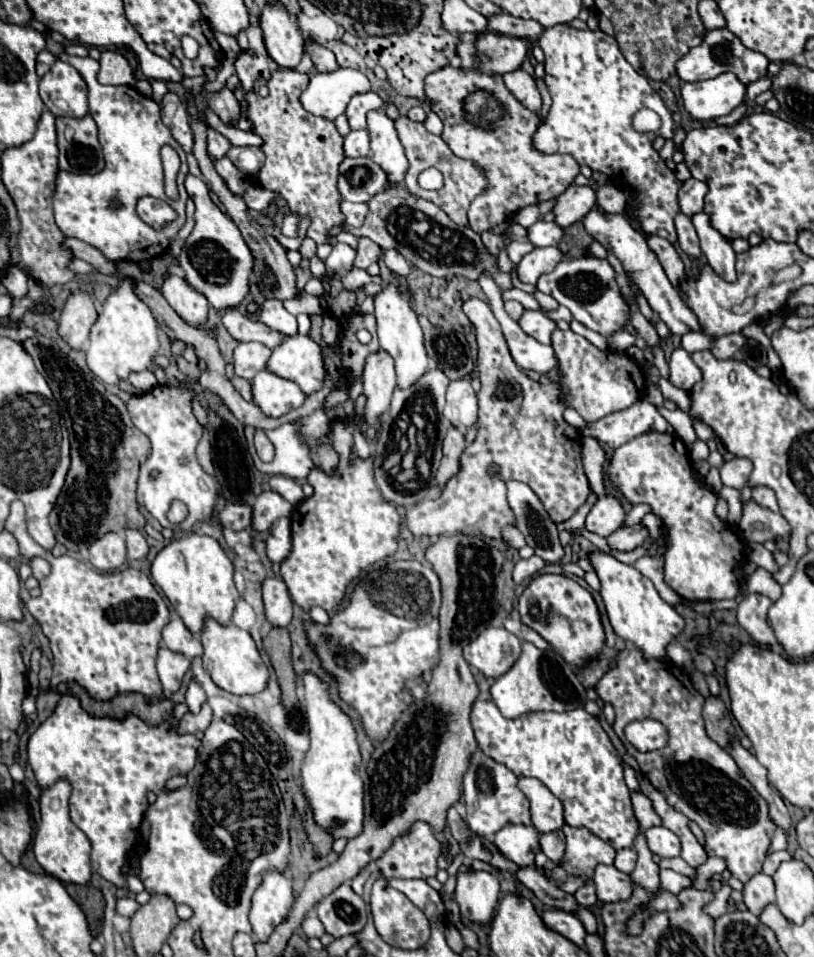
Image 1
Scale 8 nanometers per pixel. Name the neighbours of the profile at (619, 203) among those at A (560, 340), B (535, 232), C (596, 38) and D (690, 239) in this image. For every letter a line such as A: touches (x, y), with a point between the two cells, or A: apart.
A: apart
B: apart
C: touches (620, 187)
D: apart

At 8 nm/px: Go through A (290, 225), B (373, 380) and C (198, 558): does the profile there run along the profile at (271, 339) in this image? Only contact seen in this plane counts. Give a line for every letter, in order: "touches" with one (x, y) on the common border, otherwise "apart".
A: apart
B: apart
C: apart

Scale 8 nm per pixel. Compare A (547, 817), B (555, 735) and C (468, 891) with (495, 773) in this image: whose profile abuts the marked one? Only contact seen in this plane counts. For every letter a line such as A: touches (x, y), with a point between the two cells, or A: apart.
A: touches (527, 798)
B: touches (498, 762)
C: apart

